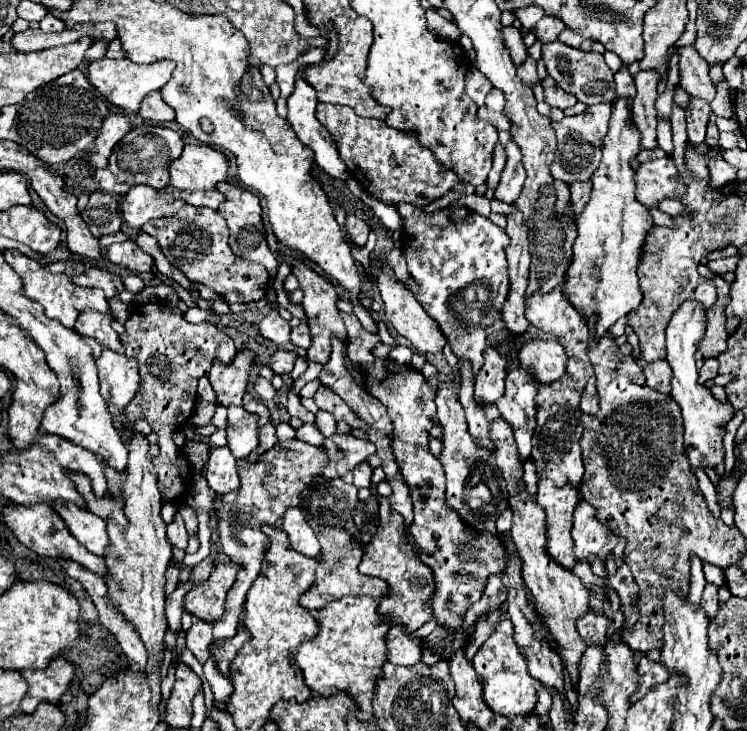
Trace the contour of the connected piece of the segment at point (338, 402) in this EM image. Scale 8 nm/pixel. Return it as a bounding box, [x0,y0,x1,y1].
[314,386,366,428]

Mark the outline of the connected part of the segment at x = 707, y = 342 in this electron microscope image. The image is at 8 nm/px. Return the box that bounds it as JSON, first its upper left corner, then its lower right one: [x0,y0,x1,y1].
[698,276,730,358]

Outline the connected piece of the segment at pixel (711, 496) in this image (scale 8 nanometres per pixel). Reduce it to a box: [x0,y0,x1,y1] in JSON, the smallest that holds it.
[694,469,720,518]

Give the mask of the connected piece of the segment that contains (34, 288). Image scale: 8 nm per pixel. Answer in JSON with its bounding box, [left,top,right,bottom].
[4,250,110,328]

